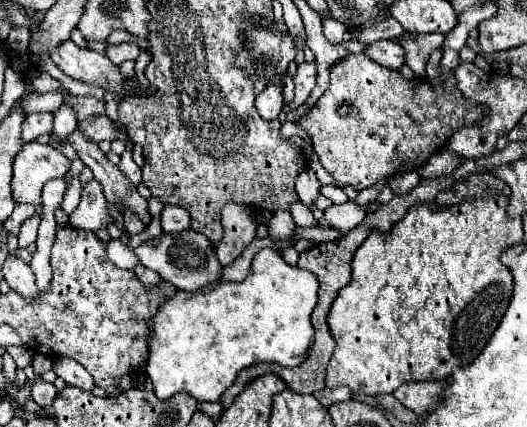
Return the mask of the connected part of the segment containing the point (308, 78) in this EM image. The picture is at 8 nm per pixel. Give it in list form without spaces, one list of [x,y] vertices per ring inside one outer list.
[[[302,62],[302,64],[298,64],[296,76],[292,80],[294,80],[294,100],[288,106],[288,110],[298,108],[310,96],[312,88],[316,86],[316,64],[314,62]]]

